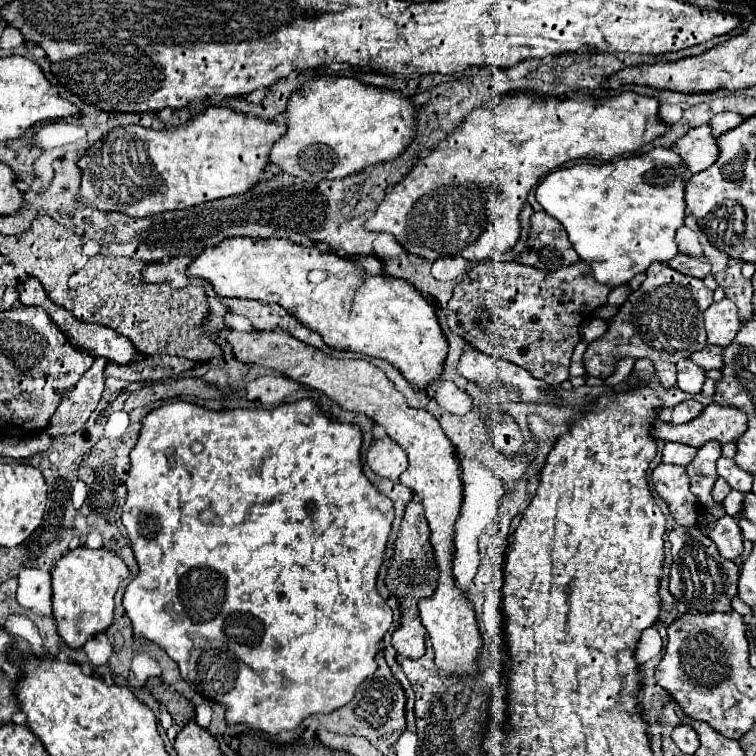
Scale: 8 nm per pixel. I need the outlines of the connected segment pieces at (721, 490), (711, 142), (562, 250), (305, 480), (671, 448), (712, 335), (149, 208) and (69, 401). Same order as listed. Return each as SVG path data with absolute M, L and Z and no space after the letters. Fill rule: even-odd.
M718 478L716 484L714 484L714 488L712 488L712 498L714 498L714 502L720 504L720 502L726 498L728 492L730 492L730 486L724 482L724 478Z
M698 126L676 142L676 152L684 158L684 164L692 174L710 168L718 160L716 138L710 134L710 126Z
M544 210L532 214L528 242L526 248L516 256L516 262L552 272L560 266L570 266L576 260L580 258L576 258L576 252L572 250L560 222L556 222Z
M178 400L148 412L142 420L140 438L130 452L130 472L126 480L128 496L122 508L122 524L128 530L140 572L126 586L124 608L136 636L160 644L178 664L182 678L194 692L224 706L226 724L246 724L266 734L294 730L306 716L328 714L348 704L360 682L376 672L376 646L392 624L392 610L376 590L376 576L394 520L394 504L362 474L360 446L360 426L326 418L312 400L280 404L270 410L222 412Z
M666 442L662 448L662 462L664 464L680 464L688 466L692 458L696 456L696 448L686 446L686 444L676 444L676 442Z
M728 298L712 302L710 308L704 312L704 326L708 334L708 344L716 344L722 348L728 346L740 330L736 304Z
M208 108L186 126L174 130L156 132L144 126L118 126L80 158L80 196L84 204L98 210L144 218L208 200L246 194L262 180L262 168L270 164L270 148L284 134L286 126L230 108ZM154 174L160 180L158 188L152 188Z
M96 358L92 368L86 370L86 374L76 382L76 386L68 388L62 394L60 406L56 408L54 416L42 432L46 432L50 438L56 438L62 434L72 434L84 426L88 416L100 402L104 390L104 368L106 360Z

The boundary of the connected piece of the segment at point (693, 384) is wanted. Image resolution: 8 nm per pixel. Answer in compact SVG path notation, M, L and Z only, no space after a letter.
M684 358L678 362L678 388L688 394L698 394L702 390L706 376L704 368L696 366L690 358Z

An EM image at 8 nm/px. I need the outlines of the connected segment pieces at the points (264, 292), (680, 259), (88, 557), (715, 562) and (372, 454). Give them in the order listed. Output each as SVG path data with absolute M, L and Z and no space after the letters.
M228 238L214 248L206 248L188 266L186 274L208 280L218 292L218 296L252 298L266 304L280 304L304 326L318 332L330 348L360 352L372 358L384 358L394 368L398 368L404 374L404 378L416 388L426 388L432 380L436 380L442 374L442 362L448 352L448 342L440 330L436 310L406 280L384 274L372 276L362 268L358 260L340 258L332 252L320 252L318 246L302 246L278 238Z
M676 254L672 260L668 260L668 266L672 266L674 270L680 270L682 274L694 276L694 278L704 278L706 274L710 274L710 262L702 258L686 256L686 254Z
M78 546L56 562L52 570L52 616L58 624L58 634L70 648L82 648L88 638L112 624L114 594L118 584L128 576L124 560L106 548L90 550Z
M688 528L686 532L670 532L668 540L672 544L672 568L670 568L670 592L686 604L688 610L696 612L728 612L730 598L736 596L740 568L736 562L720 556L716 544L704 536L698 528Z
M390 436L372 442L366 454L366 462L378 476L390 480L398 480L400 474L408 468L406 452Z

